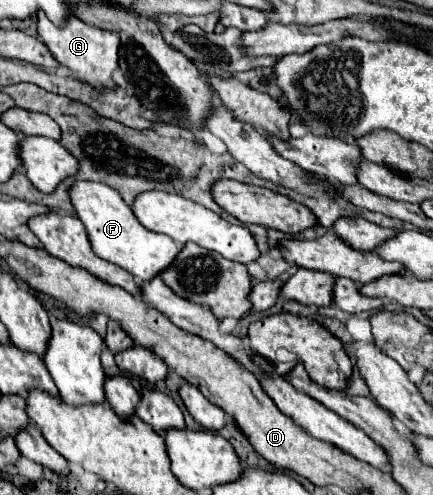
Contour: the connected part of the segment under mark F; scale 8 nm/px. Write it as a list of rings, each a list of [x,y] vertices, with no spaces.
[[[76,182],[70,190],[70,198],[78,218],[88,230],[92,250],[100,258],[134,274],[138,282],[148,282],[150,278],[160,276],[160,272],[168,268],[168,264],[172,264],[172,260],[180,254],[180,248],[182,248],[180,244],[176,244],[172,238],[164,234],[154,234],[146,230],[136,220],[132,208],[110,186],[100,182]]]

